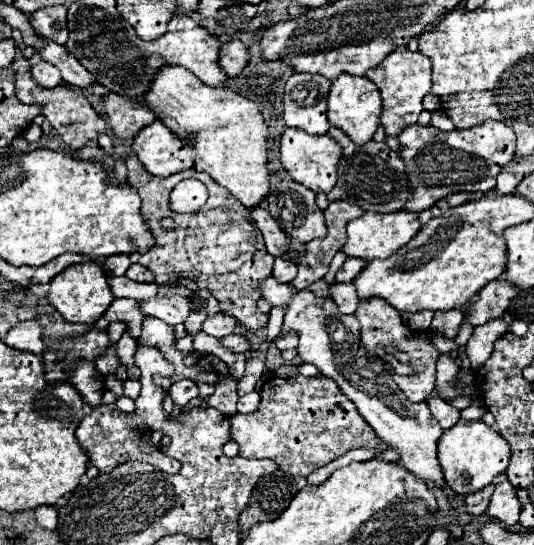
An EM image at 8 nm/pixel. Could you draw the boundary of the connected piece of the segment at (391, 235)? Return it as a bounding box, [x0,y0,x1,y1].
[343,212,421,262]

